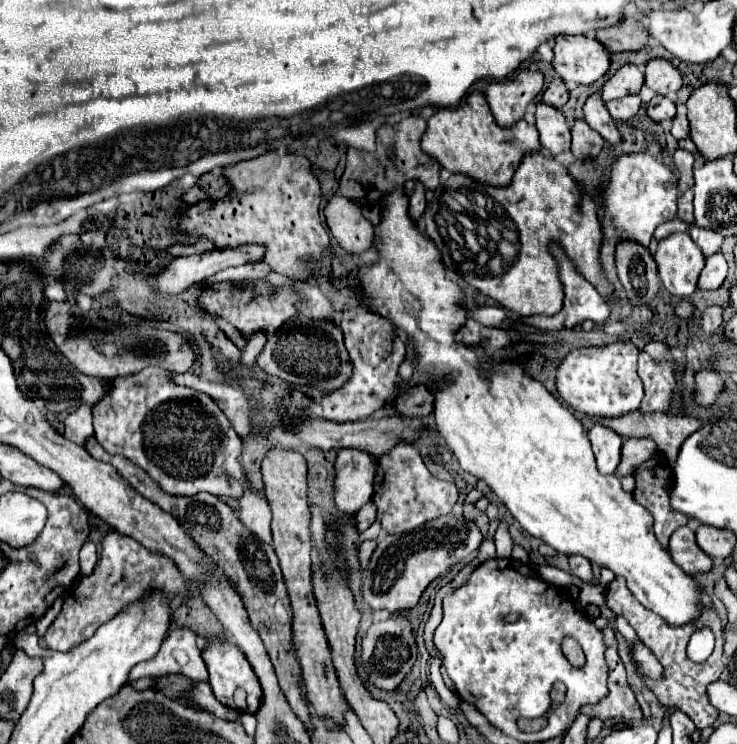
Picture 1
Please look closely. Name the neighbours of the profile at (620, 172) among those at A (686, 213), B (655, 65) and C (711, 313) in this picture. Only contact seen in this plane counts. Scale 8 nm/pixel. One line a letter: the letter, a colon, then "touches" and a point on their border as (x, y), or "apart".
A: touches (677, 205)
B: apart
C: apart

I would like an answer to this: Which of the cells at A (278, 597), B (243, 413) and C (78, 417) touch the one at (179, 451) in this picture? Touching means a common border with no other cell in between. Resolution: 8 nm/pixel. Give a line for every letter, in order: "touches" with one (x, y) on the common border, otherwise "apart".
A: touches (149, 473)
B: touches (211, 398)
C: touches (92, 421)

